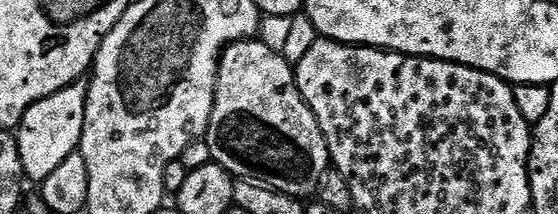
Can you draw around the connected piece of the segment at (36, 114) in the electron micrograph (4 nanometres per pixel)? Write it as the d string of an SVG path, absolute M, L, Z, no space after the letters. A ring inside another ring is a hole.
M76 82L49 98L41 98L41 102L33 102L33 106L25 110L17 129L17 139L23 175L28 181L42 182L61 166L61 162L65 162L65 158L78 153L81 134L85 130L86 101L87 84Z

